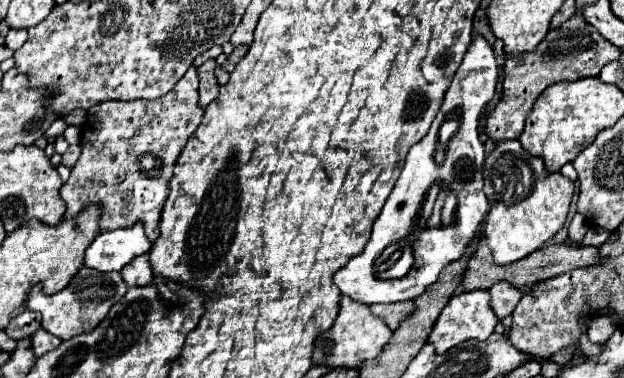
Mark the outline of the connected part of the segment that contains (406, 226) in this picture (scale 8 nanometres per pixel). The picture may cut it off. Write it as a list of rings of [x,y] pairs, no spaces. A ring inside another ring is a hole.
[[[476,37],[472,41],[472,45],[468,47],[468,53],[462,61],[462,65],[458,67],[454,79],[452,79],[452,85],[444,97],[444,103],[428,131],[428,135],[418,141],[408,157],[406,157],[406,163],[404,163],[404,169],[400,173],[400,179],[396,181],[396,187],[392,189],[390,197],[386,199],[386,205],[382,207],[382,213],[378,215],[378,219],[374,221],[374,229],[372,229],[372,237],[364,249],[362,255],[356,255],[354,259],[350,259],[350,263],[346,267],[342,267],[338,271],[338,275],[334,275],[334,283],[338,285],[340,293],[342,295],[348,295],[352,297],[354,301],[358,303],[366,303],[366,305],[372,305],[372,303],[400,303],[400,301],[414,301],[416,297],[420,297],[430,285],[434,285],[440,277],[440,271],[460,259],[468,245],[472,243],[472,239],[476,237],[476,233],[482,231],[482,223],[484,223],[484,217],[488,213],[488,199],[482,191],[482,163],[484,163],[484,145],[478,137],[478,117],[480,117],[480,111],[486,107],[486,103],[492,99],[494,95],[494,87],[496,87],[496,81],[498,81],[498,67],[496,67],[496,59],[494,59],[494,53],[492,53],[492,47],[488,45],[488,41],[484,37]],[[444,121],[456,121],[458,123],[458,131],[454,133],[454,137],[446,143],[446,151],[444,151],[444,161],[442,163],[436,163],[436,149],[438,149],[438,135],[440,135],[440,127]],[[436,181],[442,181],[444,185],[450,185],[450,191],[456,193],[458,197],[458,207],[456,207],[456,223],[452,227],[422,227],[418,229],[418,217],[420,217],[420,209],[422,209],[422,201],[428,193],[428,189],[436,183]],[[414,235],[414,241],[412,241],[412,253],[414,253],[414,265],[410,269],[408,275],[404,275],[402,279],[398,281],[392,281],[392,279],[382,279],[378,271],[386,271],[386,257],[390,259],[390,245],[406,239]]]

